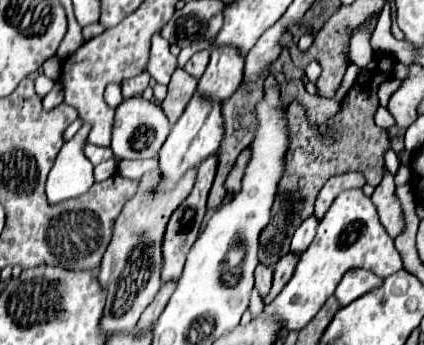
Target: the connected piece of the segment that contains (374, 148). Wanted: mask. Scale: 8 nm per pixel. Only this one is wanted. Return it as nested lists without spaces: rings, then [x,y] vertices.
[[[375,52],[373,60],[365,68],[359,70],[355,84],[345,94],[339,114],[329,118],[325,124],[315,126],[315,134],[311,134],[311,124],[307,122],[305,108],[297,100],[293,100],[289,104],[287,120],[289,120],[291,146],[287,152],[285,174],[279,182],[271,222],[261,232],[261,238],[259,238],[261,264],[275,266],[279,258],[289,254],[289,242],[293,238],[293,230],[297,226],[301,226],[303,218],[309,218],[309,214],[313,214],[315,198],[331,176],[345,174],[345,172],[361,172],[367,178],[367,184],[377,186],[377,182],[381,182],[381,178],[387,170],[383,156],[391,148],[391,144],[389,144],[387,130],[379,128],[375,124],[373,116],[379,108],[377,90],[383,82],[387,82],[391,78],[393,62],[395,62],[395,54]]]

